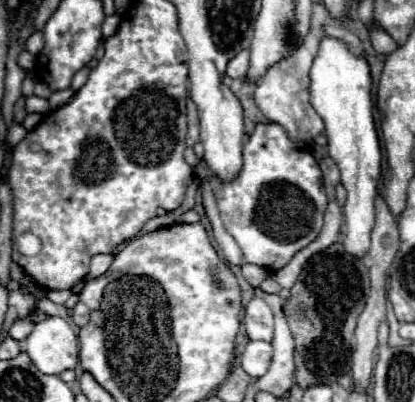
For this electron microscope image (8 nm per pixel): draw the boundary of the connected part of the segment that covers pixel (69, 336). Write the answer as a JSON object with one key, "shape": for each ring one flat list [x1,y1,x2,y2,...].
{"shape":[[50,316,50,318,34,324,34,330,24,340,22,348,42,374,60,374,68,368,78,366,78,336,64,318,52,318]]}

